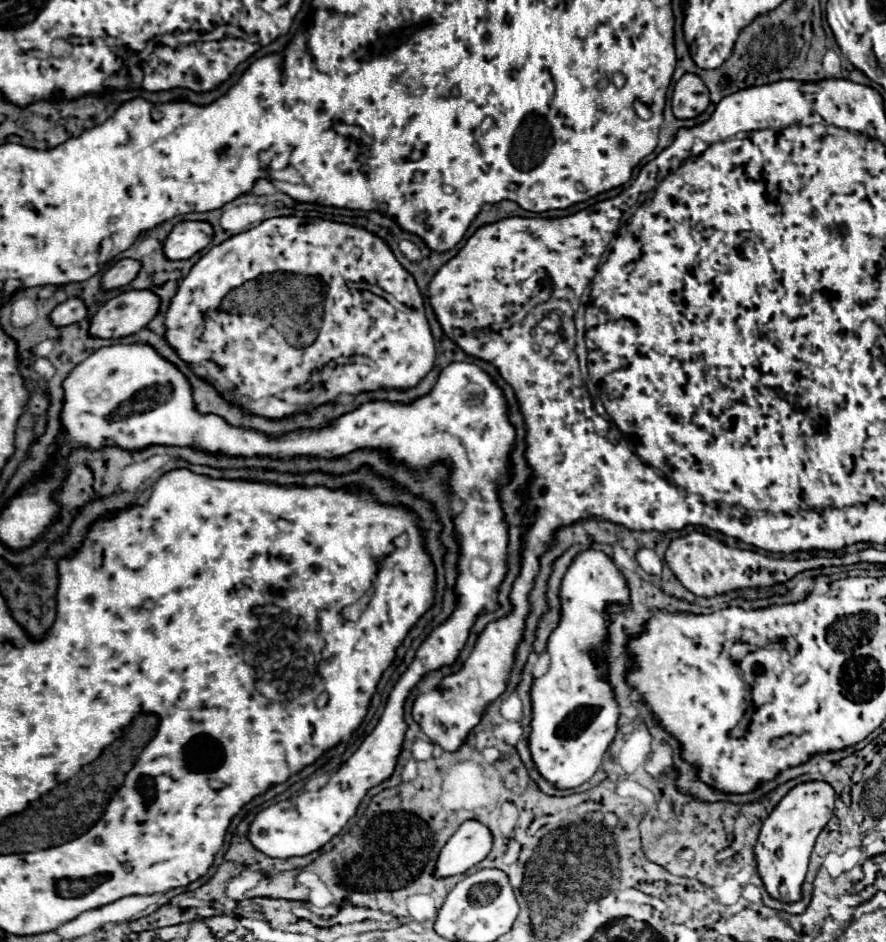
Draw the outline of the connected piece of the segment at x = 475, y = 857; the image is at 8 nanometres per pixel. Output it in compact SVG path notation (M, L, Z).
M467 820L443 846L437 860L435 876L447 878L455 874L465 874L471 866L479 864L491 852L491 848L493 848L491 830L479 820Z

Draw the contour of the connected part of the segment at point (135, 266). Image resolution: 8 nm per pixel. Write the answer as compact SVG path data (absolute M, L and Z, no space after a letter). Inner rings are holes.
M133 258L119 260L115 266L111 266L105 272L105 276L103 276L103 288L105 290L113 290L113 288L121 288L121 286L129 284L139 274L139 268L141 268L139 260L133 260Z

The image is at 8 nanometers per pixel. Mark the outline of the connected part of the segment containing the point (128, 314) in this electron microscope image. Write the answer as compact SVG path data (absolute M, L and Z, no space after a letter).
M129 290L105 302L91 320L91 336L123 338L145 328L159 312L159 296L151 290Z

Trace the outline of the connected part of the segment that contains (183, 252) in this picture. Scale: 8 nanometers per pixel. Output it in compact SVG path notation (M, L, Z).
M179 222L163 244L165 256L171 260L191 258L213 240L213 226L209 222Z

